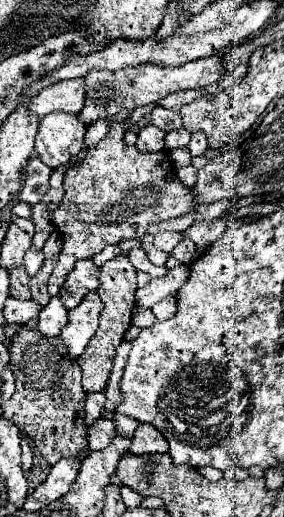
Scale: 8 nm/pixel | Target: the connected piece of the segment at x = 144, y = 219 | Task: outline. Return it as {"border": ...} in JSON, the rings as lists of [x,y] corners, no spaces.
{"border":[[[113,121],[105,139],[89,147],[87,157],[65,171],[65,197],[59,209],[53,213],[63,247],[59,261],[49,277],[51,297],[59,293],[69,271],[79,259],[91,259],[107,245],[119,243],[123,239],[141,239],[147,225],[181,217],[197,207],[191,189],[187,189],[175,177],[175,167],[169,153],[141,153],[135,147],[127,147],[123,143],[123,127],[121,121]]]}

